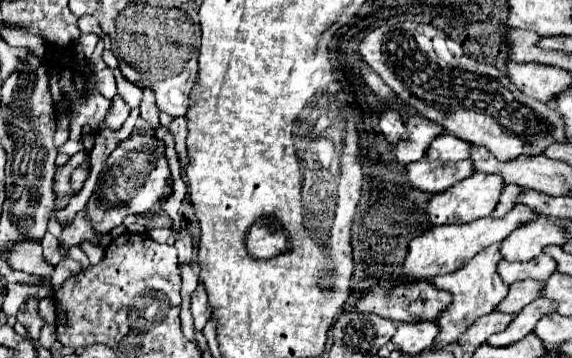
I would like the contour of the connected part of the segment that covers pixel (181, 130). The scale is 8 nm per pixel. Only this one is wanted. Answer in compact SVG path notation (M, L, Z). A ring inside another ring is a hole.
M177 117L173 119L173 123L169 125L169 131L175 137L175 151L179 155L179 165L181 165L181 177L185 177L185 169L189 165L189 157L187 157L187 149L185 149L185 137L187 137L187 119L185 117Z

